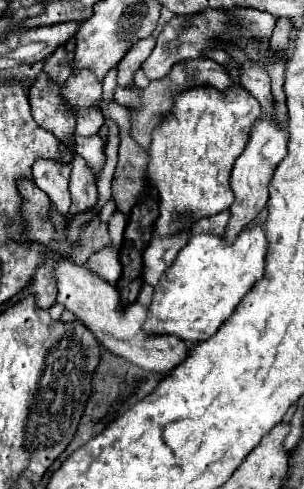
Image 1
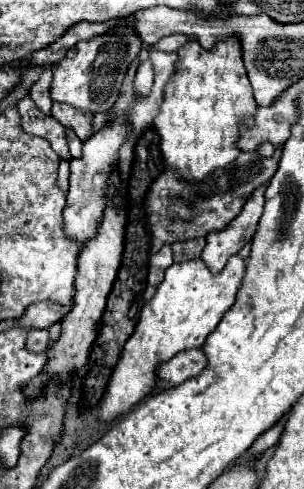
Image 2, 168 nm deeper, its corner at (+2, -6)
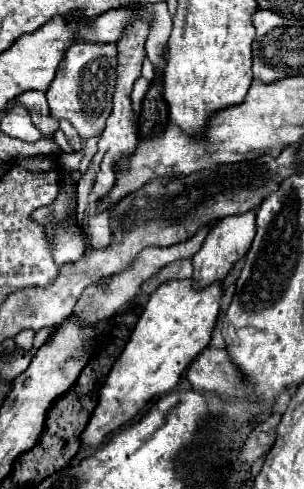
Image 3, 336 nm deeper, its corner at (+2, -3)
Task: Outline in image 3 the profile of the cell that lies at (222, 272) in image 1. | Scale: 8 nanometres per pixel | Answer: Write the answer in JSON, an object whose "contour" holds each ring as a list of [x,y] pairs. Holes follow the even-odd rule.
{"contour":[[[192,278],[168,280],[150,294],[128,344],[100,388],[98,404],[80,436],[84,446],[100,446],[110,432],[130,422],[150,400],[168,394],[178,384],[188,362],[210,344],[222,296],[222,282],[196,290]]]}

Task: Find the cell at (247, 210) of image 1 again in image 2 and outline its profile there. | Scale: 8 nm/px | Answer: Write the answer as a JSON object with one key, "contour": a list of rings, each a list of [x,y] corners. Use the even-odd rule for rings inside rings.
{"contour":[[[260,187],[252,193],[240,215],[232,223],[228,223],[228,227],[208,233],[206,247],[200,257],[212,273],[224,269],[228,259],[236,255],[254,237],[264,207],[264,189],[266,187]]]}

